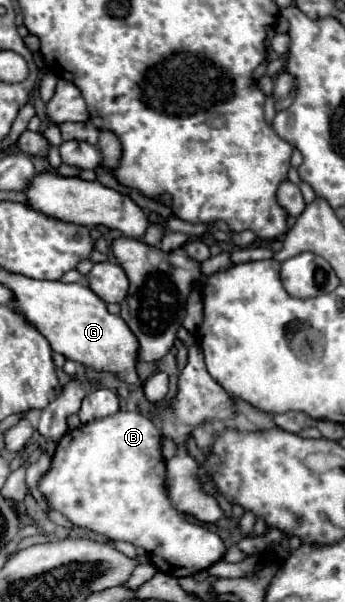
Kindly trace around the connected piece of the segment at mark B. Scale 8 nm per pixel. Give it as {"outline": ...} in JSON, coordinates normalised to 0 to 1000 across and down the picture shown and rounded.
{"outline":[[[339,683],[339,689],[229,706],[171,733],[148,779],[136,782],[125,799],[113,799],[113,816],[142,829],[148,842],[183,852],[212,872],[304,889],[322,899],[368,899],[391,909],[414,909],[461,949],[501,958],[542,958],[646,929],[652,905],[629,885],[577,869],[542,865],[536,852],[513,849],[496,839],[478,806],[467,733],[467,716],[432,693],[374,683]]]}

